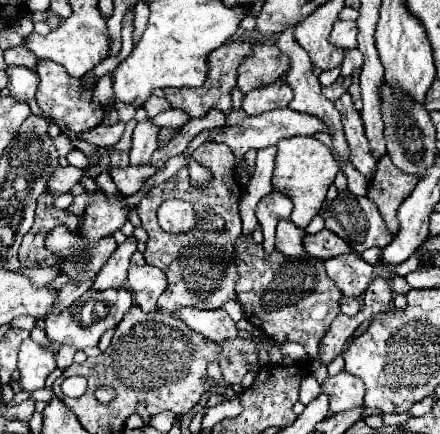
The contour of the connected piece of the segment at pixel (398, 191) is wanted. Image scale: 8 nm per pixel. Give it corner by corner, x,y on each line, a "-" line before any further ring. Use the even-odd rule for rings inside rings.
384,155
378,161
378,171
368,185
368,197
378,205
380,213
392,233
398,231
396,211
398,211
400,203
412,193
418,181
417,176
408,175
408,173
402,173
400,169
396,169
388,155

